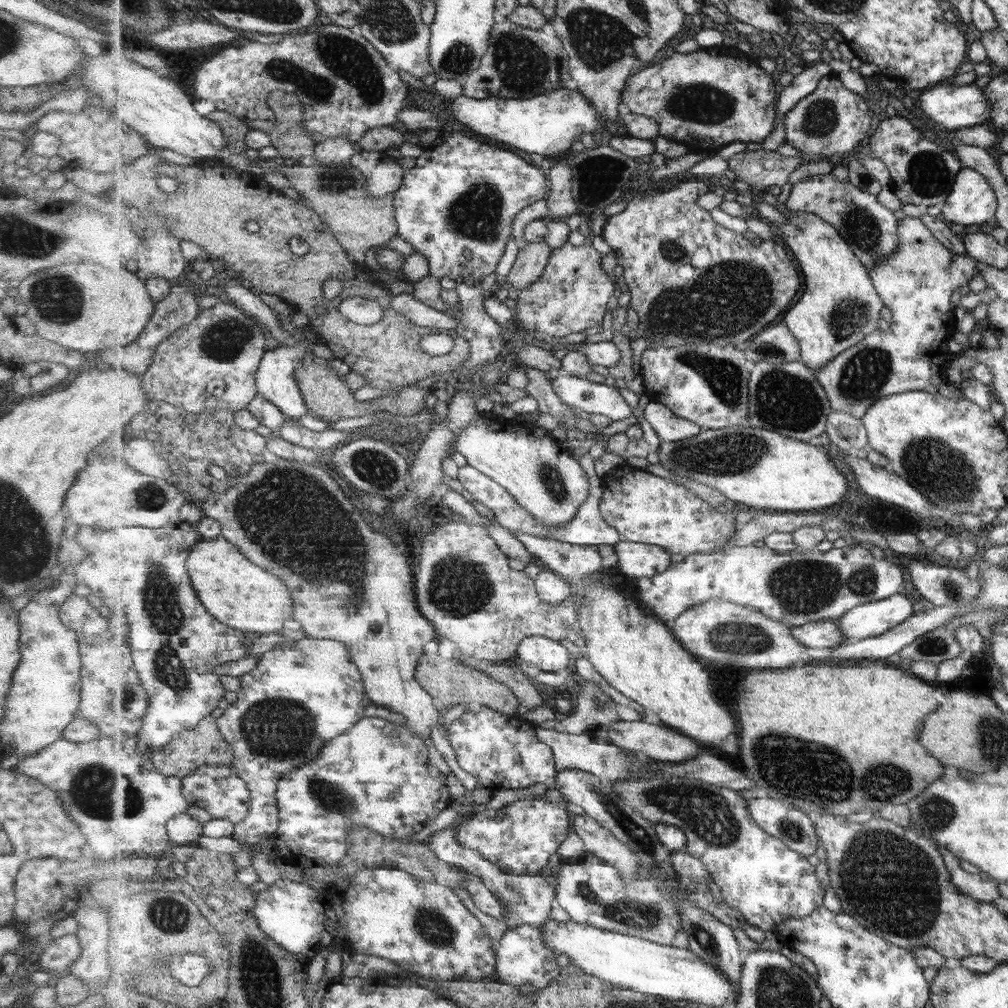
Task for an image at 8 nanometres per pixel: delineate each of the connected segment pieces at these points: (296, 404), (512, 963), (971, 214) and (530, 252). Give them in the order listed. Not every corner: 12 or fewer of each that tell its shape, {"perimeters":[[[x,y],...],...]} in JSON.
{"perimeters":[[[299,344],[268,347],[258,392],[289,419],[310,414],[295,371],[308,356]],[[519,924],[496,945],[496,975],[536,990],[563,968],[542,927]],[[963,167],[944,203],[948,224],[996,219],[986,175]],[[521,247],[505,282],[521,291],[545,272],[552,249]]]}

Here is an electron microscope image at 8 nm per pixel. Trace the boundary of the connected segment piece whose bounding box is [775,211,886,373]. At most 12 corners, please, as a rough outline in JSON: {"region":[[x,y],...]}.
{"region":[[821,215],[775,223],[803,270],[784,315],[814,373],[879,331],[870,268]]}

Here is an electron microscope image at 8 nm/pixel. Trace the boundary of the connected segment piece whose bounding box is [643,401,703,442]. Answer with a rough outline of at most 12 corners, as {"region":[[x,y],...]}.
{"region":[[649,401],[643,416],[661,442],[693,438],[696,422]]}

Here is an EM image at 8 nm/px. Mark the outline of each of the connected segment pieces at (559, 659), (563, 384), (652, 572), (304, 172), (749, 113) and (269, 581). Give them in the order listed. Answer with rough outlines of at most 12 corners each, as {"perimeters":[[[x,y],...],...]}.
{"perimeters":[[[525,637],[517,658],[524,665],[566,674],[571,652],[547,637]],[[564,373],[561,401],[614,421],[633,416],[616,387]],[[621,541],[617,566],[627,577],[652,579],[671,564],[662,546]],[[350,161],[280,166],[353,262],[398,234]],[[739,48],[631,74],[622,102],[694,152],[762,143],[777,82]],[[225,537],[187,566],[207,611],[241,632],[281,633],[285,582]]]}

